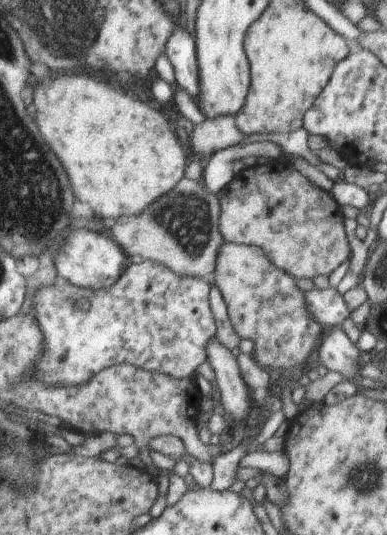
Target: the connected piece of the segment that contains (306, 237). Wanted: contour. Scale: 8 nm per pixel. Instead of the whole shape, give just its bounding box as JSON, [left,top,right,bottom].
[220,159,350,279]

